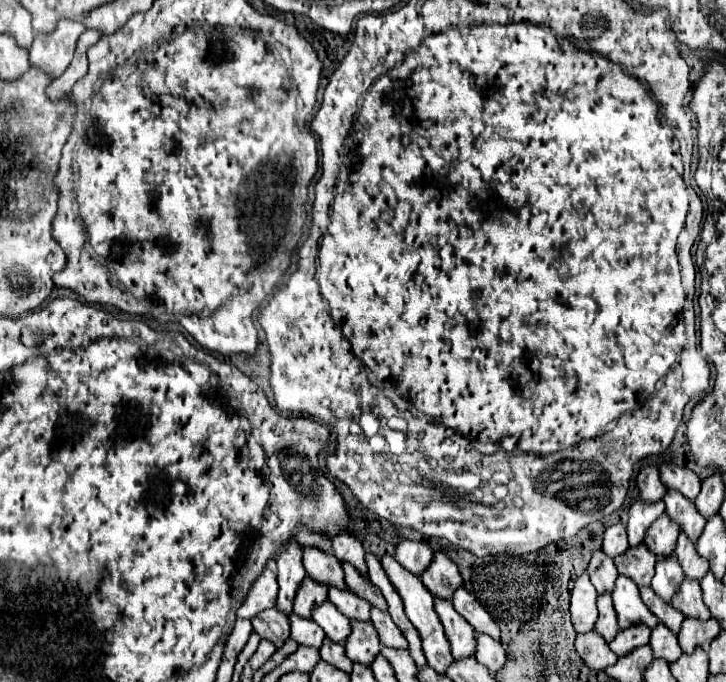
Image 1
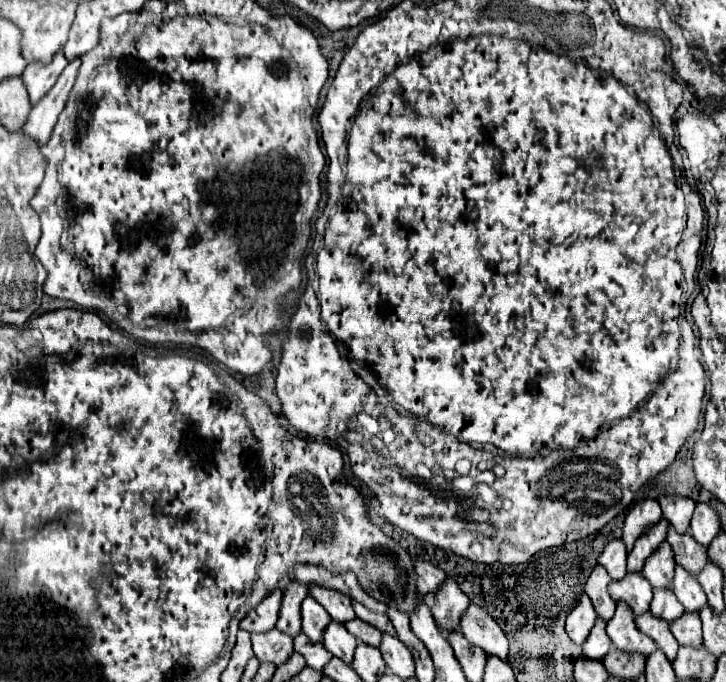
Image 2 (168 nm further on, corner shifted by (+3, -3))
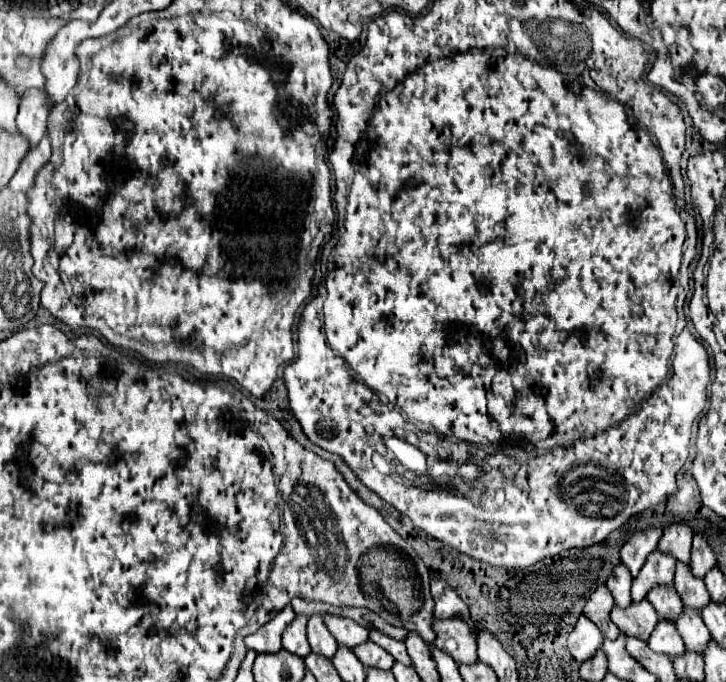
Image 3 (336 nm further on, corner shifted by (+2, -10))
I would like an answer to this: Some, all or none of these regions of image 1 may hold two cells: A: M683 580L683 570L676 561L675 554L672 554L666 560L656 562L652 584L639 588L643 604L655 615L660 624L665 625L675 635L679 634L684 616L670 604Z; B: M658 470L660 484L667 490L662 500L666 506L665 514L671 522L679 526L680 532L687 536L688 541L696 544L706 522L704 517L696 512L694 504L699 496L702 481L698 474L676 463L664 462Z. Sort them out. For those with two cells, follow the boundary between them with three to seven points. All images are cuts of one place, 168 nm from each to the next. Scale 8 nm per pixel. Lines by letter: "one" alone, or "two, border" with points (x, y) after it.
A: two, border (650, 585), (652, 590), (665, 603), (669, 604)
B: two, border (667, 491), (677, 491), (685, 499), (693, 502)

